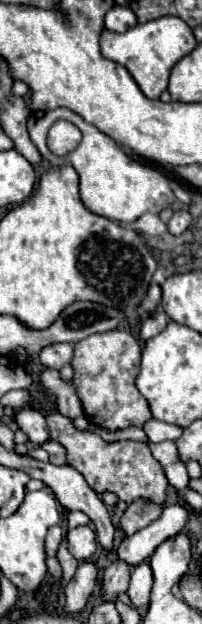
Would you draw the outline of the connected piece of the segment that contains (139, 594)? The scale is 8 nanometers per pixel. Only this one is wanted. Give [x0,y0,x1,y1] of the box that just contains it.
[126,562,152,608]

